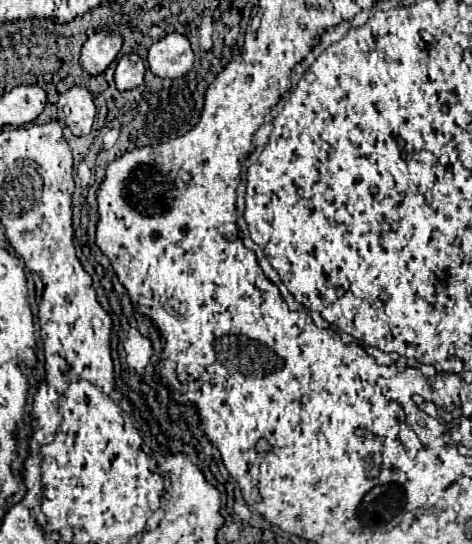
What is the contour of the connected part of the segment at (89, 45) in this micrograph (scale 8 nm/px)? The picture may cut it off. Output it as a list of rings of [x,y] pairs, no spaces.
[[[110,31],[94,33],[86,39],[80,51],[80,67],[90,75],[100,75],[116,59],[122,47],[122,37]]]

